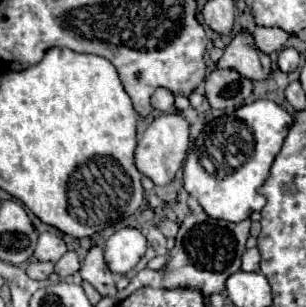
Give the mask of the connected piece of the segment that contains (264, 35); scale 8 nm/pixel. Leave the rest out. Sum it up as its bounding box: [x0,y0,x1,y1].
[254,27,288,53]

